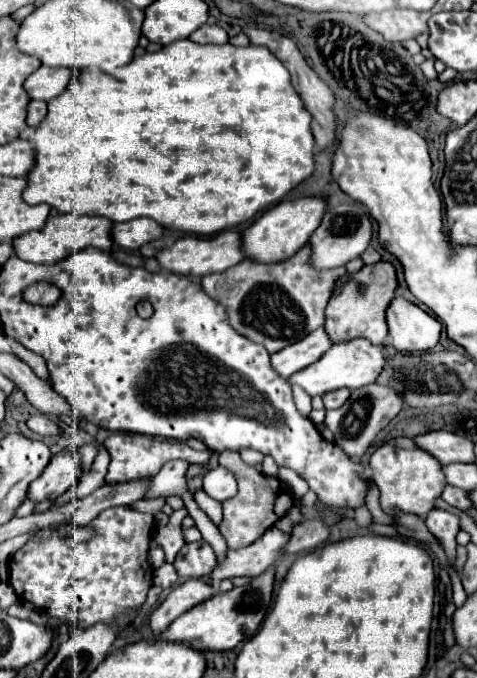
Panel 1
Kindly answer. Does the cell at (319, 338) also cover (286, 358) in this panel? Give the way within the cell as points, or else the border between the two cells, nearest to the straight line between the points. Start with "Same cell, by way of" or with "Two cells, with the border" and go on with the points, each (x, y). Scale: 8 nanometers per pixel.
Same cell, by way of (286, 357)

